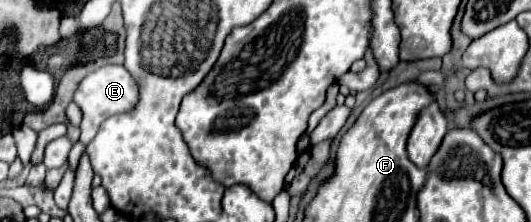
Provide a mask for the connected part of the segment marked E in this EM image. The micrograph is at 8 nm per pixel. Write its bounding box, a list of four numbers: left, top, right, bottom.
[74,65,138,145]

